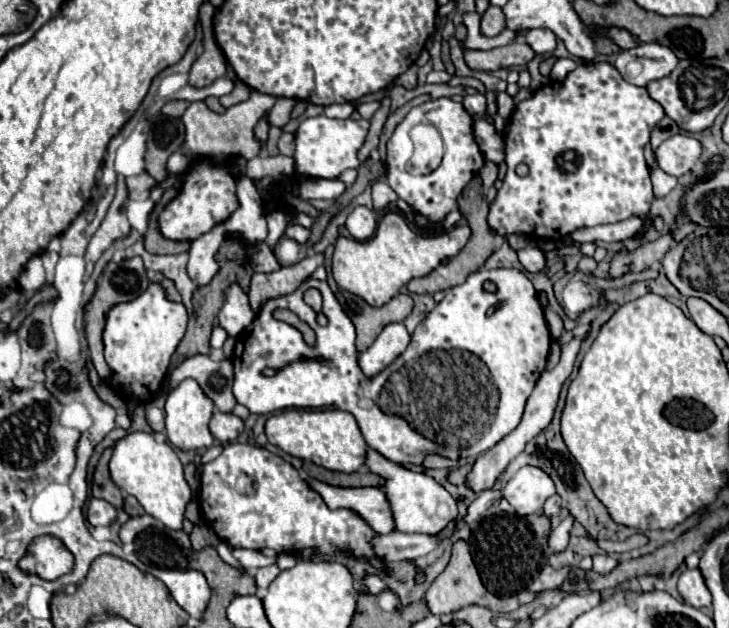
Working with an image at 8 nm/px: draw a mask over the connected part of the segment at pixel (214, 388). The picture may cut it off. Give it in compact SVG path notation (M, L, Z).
M192 356L170 374L170 388L186 378L196 380L202 392L214 402L220 412L232 412L236 406L236 398L232 394L234 370L230 360L214 362L208 356Z

